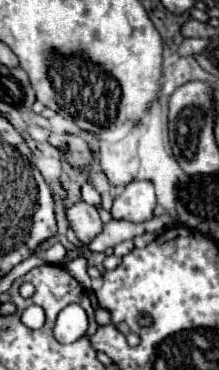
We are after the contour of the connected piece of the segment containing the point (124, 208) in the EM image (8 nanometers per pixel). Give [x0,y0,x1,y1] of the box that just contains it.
[112,181,156,223]

